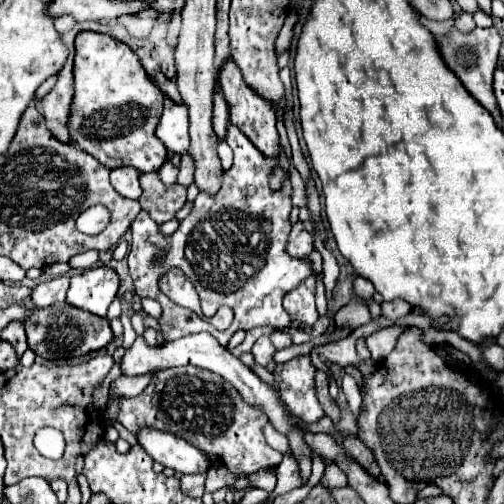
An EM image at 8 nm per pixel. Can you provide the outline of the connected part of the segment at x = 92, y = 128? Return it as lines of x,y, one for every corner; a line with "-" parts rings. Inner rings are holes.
80,32
74,40
76,56
74,56
74,98
70,104
70,144
82,148
90,156
94,156
98,162
102,162
106,168
120,168
120,166
132,166
140,172
146,170
160,170
160,166
166,160
166,148
162,148
162,142
154,138
154,130
158,124
158,118
162,114
162,92
150,82
148,74
142,70
142,64
134,56
134,52
124,44
114,40
108,34
98,32

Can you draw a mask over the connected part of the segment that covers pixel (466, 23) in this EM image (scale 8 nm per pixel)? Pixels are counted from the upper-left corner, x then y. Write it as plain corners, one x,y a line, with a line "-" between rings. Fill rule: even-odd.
462,14
460,18
456,18
456,28
462,32
462,34
468,34
468,32
472,32
474,28
476,28
476,24
474,24
474,20
472,20
472,14

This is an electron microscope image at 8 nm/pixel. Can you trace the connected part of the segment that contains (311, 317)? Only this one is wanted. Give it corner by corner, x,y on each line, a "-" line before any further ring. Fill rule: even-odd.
306,278
302,286
290,290
284,296
284,310
290,314
292,320
306,326
312,326
318,320
314,294
316,294
316,278

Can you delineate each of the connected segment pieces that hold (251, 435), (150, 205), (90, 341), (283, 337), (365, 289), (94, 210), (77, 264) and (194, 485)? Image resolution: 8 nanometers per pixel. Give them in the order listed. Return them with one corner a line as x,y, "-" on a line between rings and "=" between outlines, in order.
198,366
160,370
142,394
136,398
124,398
120,406
118,420
132,434
144,428
170,432
198,446
202,452
222,456
222,462
232,472
252,474
264,468
276,468
282,460
282,454
268,446
264,438
262,430
268,424
268,418
262,410
242,402
240,394
210,370
202,370
=
158,172
140,174
140,186
144,190
138,200
142,210
150,212
150,216
160,224
166,220
172,220
186,202
186,188
178,182
174,182
172,186
166,186
160,180
=
66,302
58,306
50,306
46,310
34,310
24,320
24,326
26,326
26,336
28,336
28,346
44,360
84,356
92,350
104,348
114,336
110,330
110,322
106,318
86,314
84,310
68,306
=
274,330
274,332
270,334
270,340
272,340
272,344
274,344
276,350
280,350
280,348
288,348
288,346
292,344
290,334
286,334
286,332
282,332
282,330
=
356,276
356,280
354,280
354,294
360,296
362,300
368,300
370,298
370,290
374,290
374,284
368,282
368,278
=
92,206
78,216
76,224
84,234
99,234
108,225
109,217
110,212
105,206
=
88,250
88,252
82,252
82,254
74,256
74,258
70,258
68,264
72,268
92,268
98,262
100,262
100,252
98,250
=
190,474
190,476
182,476
180,478
180,488
182,488
182,492
186,494
186,496
202,496
204,494
204,480
206,480
206,476
204,474
198,474
198,476
194,476
194,474

